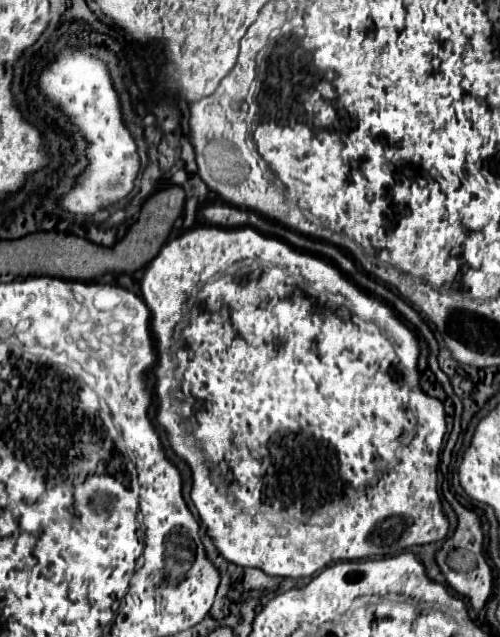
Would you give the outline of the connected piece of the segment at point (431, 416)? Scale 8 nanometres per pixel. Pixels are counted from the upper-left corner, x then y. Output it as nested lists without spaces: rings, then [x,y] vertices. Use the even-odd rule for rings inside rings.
[[[217,226],[193,228],[187,230],[183,236],[165,242],[161,252],[143,270],[141,296],[147,308],[151,310],[151,330],[157,342],[157,364],[153,368],[153,378],[155,378],[155,396],[159,400],[159,406],[155,418],[165,428],[173,452],[181,456],[191,468],[191,478],[193,478],[191,500],[199,512],[203,526],[207,526],[207,534],[211,542],[225,560],[237,566],[259,568],[271,576],[303,578],[303,576],[313,576],[317,570],[323,570],[331,562],[397,554],[409,546],[429,544],[447,538],[451,526],[437,492],[437,466],[439,466],[443,438],[447,434],[447,416],[443,402],[439,398],[429,396],[419,384],[417,334],[407,324],[403,324],[401,318],[397,318],[395,310],[389,304],[369,296],[367,292],[355,286],[355,283],[336,265],[325,262],[319,256],[295,250],[283,240],[263,236],[253,228],[217,228]],[[287,266],[293,276],[285,272]],[[381,330],[385,330],[385,334],[393,338],[397,350],[393,342],[387,336],[383,336]],[[411,420],[415,420],[417,438],[415,438],[415,430],[413,432],[407,430]]]

